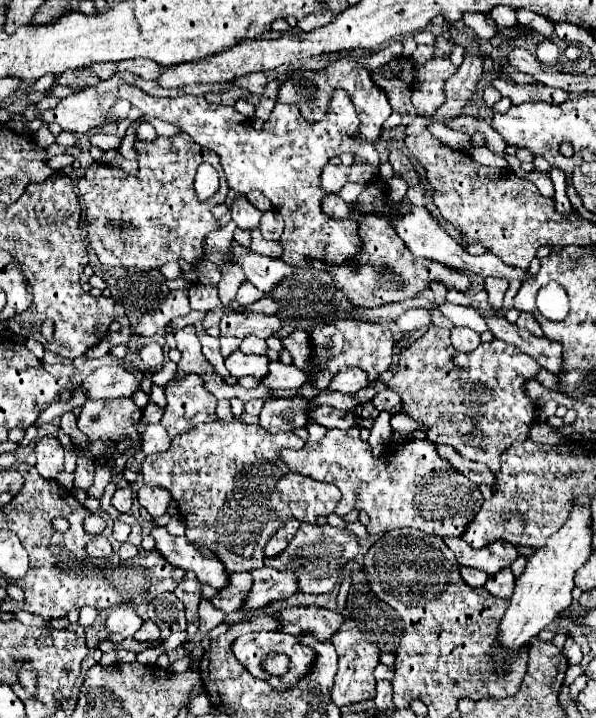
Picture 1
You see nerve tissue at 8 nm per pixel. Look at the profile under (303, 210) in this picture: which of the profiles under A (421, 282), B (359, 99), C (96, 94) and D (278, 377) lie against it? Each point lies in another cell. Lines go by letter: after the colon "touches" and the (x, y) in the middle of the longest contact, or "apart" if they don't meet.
A: touches (341, 219)
B: touches (327, 112)
C: touches (146, 91)
D: apart

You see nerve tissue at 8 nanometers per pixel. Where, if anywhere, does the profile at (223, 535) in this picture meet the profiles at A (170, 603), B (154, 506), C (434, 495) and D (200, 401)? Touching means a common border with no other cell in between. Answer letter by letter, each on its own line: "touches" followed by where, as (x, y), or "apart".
A: apart
B: touches (162, 487)
C: touches (309, 476)
D: touches (194, 426)

